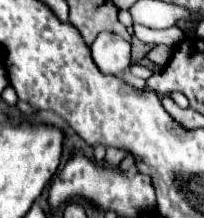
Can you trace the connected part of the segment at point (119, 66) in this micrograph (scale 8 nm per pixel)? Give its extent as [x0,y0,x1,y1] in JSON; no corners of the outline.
[91,33,131,75]

